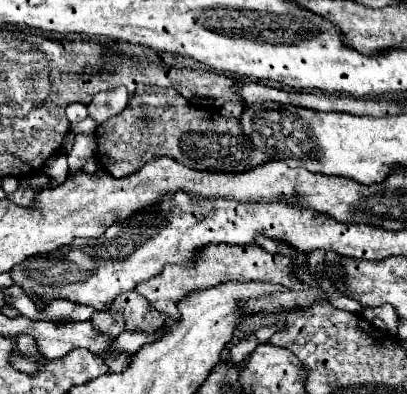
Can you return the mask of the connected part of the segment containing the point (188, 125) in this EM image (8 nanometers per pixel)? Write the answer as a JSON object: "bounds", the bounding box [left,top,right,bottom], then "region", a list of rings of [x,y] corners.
{"bounds":[96,84,268,178],"region":[[[138,84],[122,114],[108,118],[96,128],[98,162],[114,178],[140,170],[156,156],[168,156],[194,170],[244,172],[268,160],[242,134],[238,118],[224,118],[214,108],[198,108],[174,88]]]}

